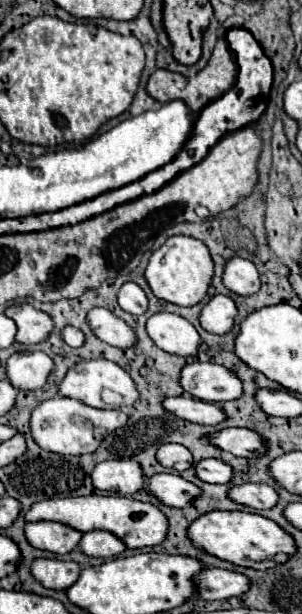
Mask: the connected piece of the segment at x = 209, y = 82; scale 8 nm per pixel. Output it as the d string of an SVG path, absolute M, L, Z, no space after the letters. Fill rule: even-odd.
M219 38L219 42L215 44L215 50L211 54L209 64L199 74L195 74L193 78L185 78L183 74L177 74L177 72L171 72L171 70L155 70L151 74L151 78L149 78L147 92L155 100L159 100L159 102L183 100L183 102L187 102L187 106L191 108L193 114L199 114L209 102L221 98L235 84L235 78L237 78L237 64L235 64L233 52L229 50L227 40L225 38Z

